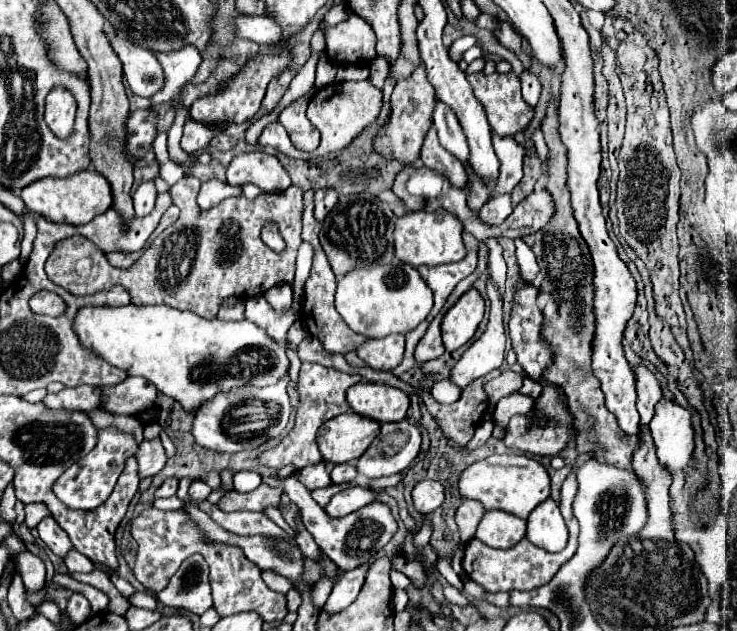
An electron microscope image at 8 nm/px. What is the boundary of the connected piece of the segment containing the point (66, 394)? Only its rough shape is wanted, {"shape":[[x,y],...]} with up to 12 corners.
{"shape":[[81,385],[47,393],[47,409],[91,411],[99,389]]}

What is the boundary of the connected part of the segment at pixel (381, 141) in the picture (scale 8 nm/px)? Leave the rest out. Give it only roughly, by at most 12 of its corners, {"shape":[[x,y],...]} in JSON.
{"shape":[[415,69],[391,93],[373,137],[383,159],[415,163],[431,127],[435,93]]}

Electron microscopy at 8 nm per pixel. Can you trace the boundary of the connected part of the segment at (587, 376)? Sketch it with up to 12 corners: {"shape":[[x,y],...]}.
{"shape":[[557,101],[541,123],[555,213],[523,237],[559,301],[545,371],[577,451],[629,467],[627,437],[591,371],[593,269],[573,217]]}

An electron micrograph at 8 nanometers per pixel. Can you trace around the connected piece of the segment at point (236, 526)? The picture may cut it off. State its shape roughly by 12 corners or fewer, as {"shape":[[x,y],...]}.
{"shape":[[201,501],[217,525],[237,535],[289,537],[265,513],[223,513]]}

